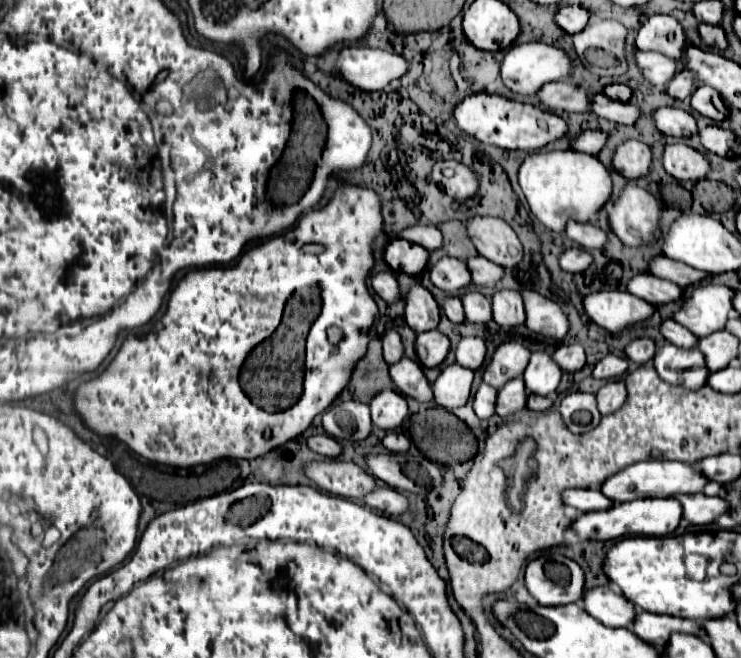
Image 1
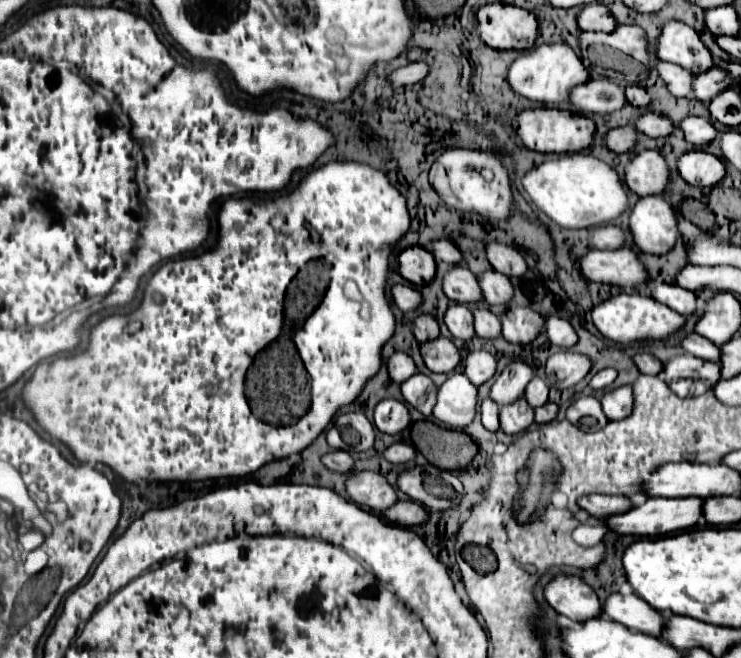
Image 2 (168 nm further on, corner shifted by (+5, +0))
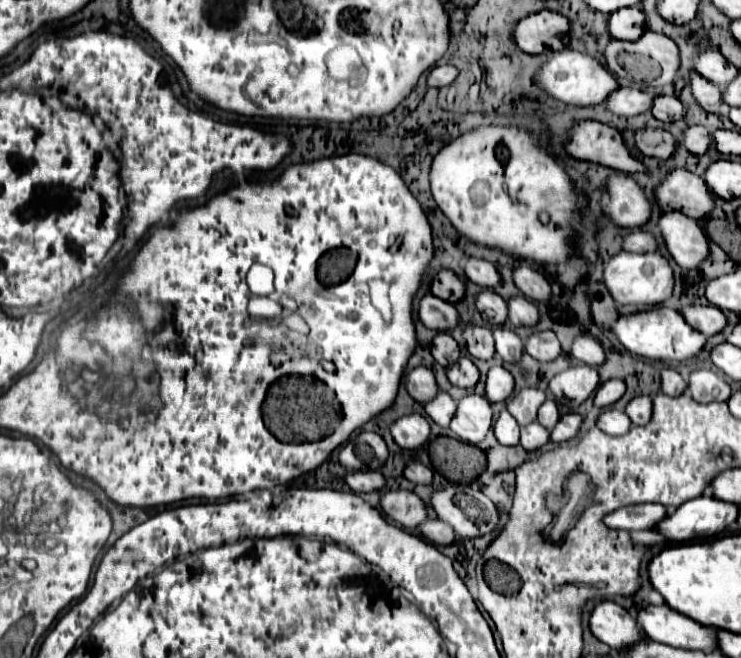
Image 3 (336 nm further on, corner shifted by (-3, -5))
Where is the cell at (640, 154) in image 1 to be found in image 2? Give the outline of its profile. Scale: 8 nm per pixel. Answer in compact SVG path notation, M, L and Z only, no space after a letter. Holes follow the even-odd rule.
M644 150L626 166L626 184L638 196L658 196L670 182L670 170L666 160L656 150Z

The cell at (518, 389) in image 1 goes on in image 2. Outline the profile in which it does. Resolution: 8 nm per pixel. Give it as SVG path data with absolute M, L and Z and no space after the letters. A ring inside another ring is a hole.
M520 398L518 402L500 408L500 422L502 422L500 424L502 432L510 436L522 434L534 422L534 410L524 398Z

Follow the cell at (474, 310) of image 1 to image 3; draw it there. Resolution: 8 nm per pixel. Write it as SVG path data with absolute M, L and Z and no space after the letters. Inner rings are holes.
M494 327L494 341L496 341L496 353L504 361L512 361L512 363L520 361L524 343L514 331L510 331L506 327Z

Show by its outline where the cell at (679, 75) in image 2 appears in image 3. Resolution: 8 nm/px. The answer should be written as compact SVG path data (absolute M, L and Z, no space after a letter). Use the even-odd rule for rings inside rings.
M690 73L688 75L688 83L690 83L690 89L692 89L692 95L694 99L698 101L698 105L708 111L708 113L716 113L720 109L720 105L724 103L722 101L722 89L710 81L706 81L702 75L698 73Z

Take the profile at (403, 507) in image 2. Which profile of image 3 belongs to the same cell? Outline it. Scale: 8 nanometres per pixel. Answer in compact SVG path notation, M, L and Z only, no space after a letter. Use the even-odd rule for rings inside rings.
M426 519L418 525L418 533L432 543L452 543L456 539L454 529L450 529L450 525L440 519Z

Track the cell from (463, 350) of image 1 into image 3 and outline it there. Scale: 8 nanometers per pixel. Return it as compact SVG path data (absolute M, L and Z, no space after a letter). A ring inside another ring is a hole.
M492 367L486 375L486 397L490 401L504 401L514 389L514 377L504 367Z

